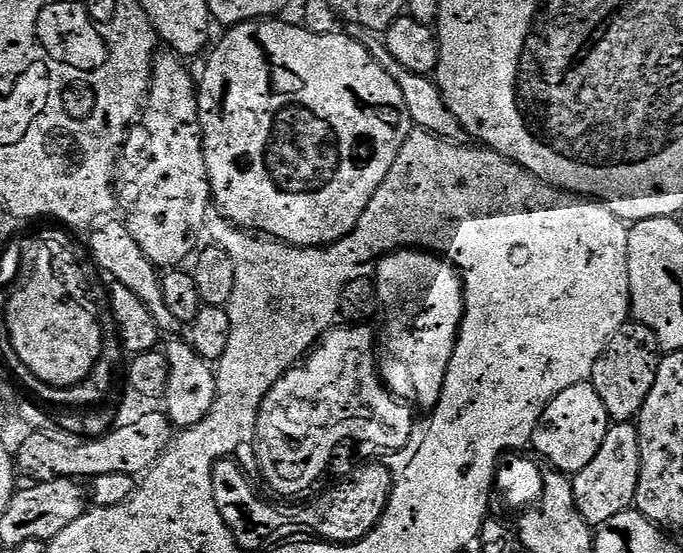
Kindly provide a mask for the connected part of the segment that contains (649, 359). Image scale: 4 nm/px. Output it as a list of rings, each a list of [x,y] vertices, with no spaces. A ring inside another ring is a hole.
[[[623,324],[608,339],[598,362],[594,362],[590,383],[594,386],[598,398],[602,398],[602,406],[606,406],[609,421],[618,424],[635,421],[646,402],[646,394],[650,394],[650,386],[654,386],[661,359],[658,338],[654,330],[644,324]]]

